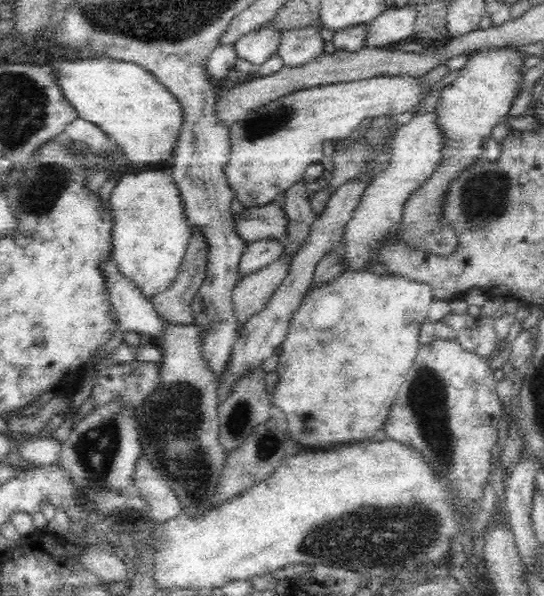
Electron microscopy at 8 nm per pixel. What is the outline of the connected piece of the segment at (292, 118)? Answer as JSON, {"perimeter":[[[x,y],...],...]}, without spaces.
{"perimeter":[[[373,75],[323,83],[254,107],[228,129],[225,161],[219,172],[244,207],[271,202],[273,197],[297,183],[309,165],[321,160],[324,140],[348,137],[363,120],[379,115],[387,105],[391,107],[394,103],[407,114],[419,105],[429,91],[424,91],[417,79],[405,75]]]}

